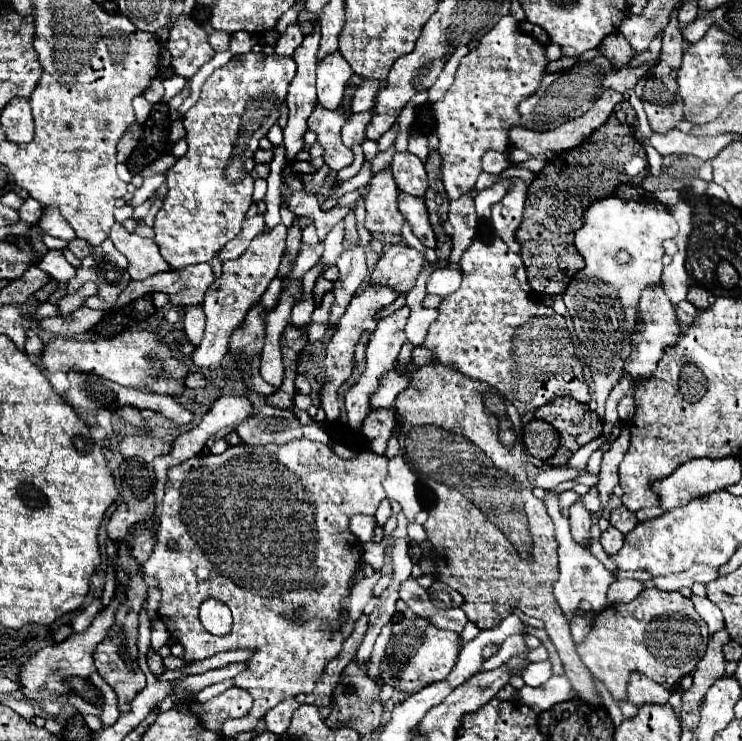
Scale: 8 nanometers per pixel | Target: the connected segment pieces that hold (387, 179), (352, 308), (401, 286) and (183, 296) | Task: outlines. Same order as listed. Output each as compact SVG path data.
M382 170L376 176L372 176L370 180L370 192L366 196L366 230L370 232L382 232L382 234L400 234L402 228L402 214L398 210L398 192L396 192L396 184L392 178L390 170Z
M366 286L360 294L356 294L340 324L338 324L338 330L336 334L330 338L328 346L326 346L326 358L324 358L324 370L326 370L326 378L324 378L324 384L322 384L322 392L320 392L320 400L322 400L322 408L326 412L326 418L332 422L332 420L338 420L338 390L340 386L352 376L354 372L354 366L356 366L356 358L354 358L354 350L356 350L356 344L360 342L362 334L368 332L370 336L374 334L378 322L374 320L374 316L378 314L378 310L390 306L394 300L398 298L398 294L394 294L394 290L386 290L386 286Z
M392 244L390 250L378 260L370 278L372 282L388 284L402 294L412 290L422 270L422 264L424 264L424 256L418 250L402 244Z
M192 264L180 270L168 270L164 274L146 278L146 280L132 280L118 298L118 308L134 302L140 296L162 292L168 296L168 302L178 310L186 312L188 306L202 306L204 294L214 282L214 274L210 264Z

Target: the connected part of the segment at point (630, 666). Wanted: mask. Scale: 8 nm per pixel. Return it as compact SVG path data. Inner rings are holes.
M644 590L628 604L610 604L596 614L590 634L576 646L580 660L600 680L616 702L628 700L628 678L632 672L646 674L673 691L692 672L706 652L710 632L690 598L680 592Z

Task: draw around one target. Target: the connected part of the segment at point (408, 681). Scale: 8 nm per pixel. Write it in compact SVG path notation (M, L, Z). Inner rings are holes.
M418 616L402 618L392 626L392 638L386 646L386 658L382 660L382 684L388 684L406 694L416 694L424 686L438 682L450 674L454 662L458 660L458 646L460 636L456 632L438 630L428 620L422 620Z

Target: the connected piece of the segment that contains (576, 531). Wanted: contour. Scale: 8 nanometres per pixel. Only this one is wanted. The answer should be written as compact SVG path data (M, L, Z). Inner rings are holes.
M576 502L570 508L570 526L572 526L572 536L578 544L590 546L590 526L592 526L592 516L584 508L582 502Z

